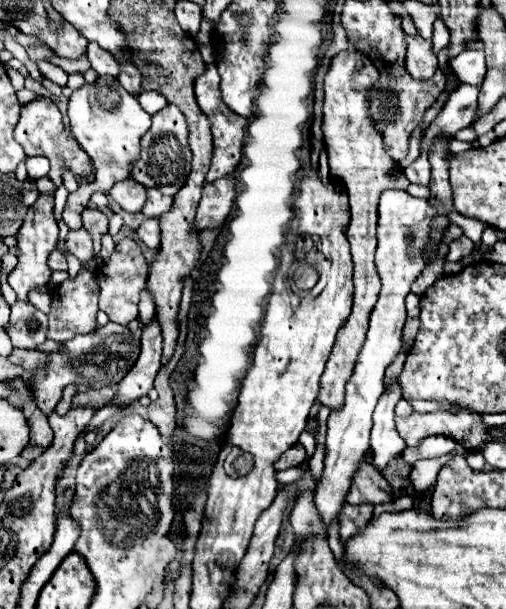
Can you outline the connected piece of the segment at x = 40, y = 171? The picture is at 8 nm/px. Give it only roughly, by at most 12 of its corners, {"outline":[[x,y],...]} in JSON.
{"outline":[[45,156],[27,158],[31,180],[49,174],[49,160]]}

